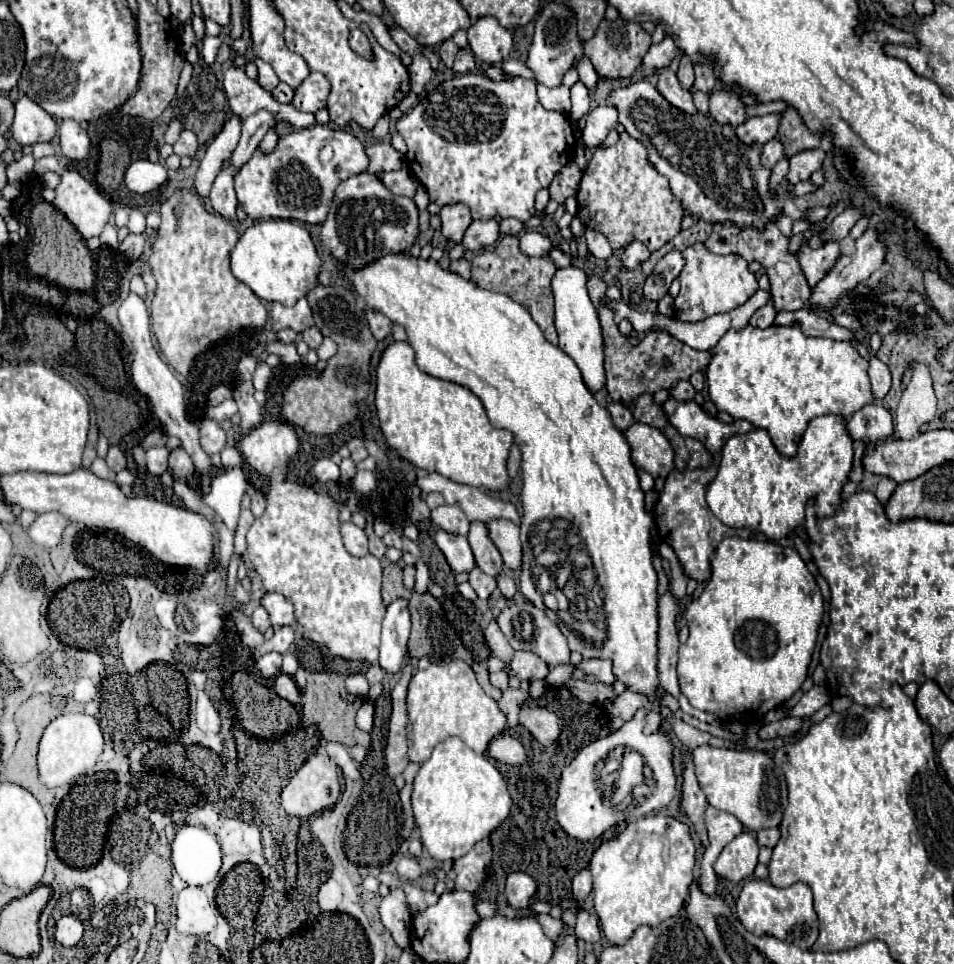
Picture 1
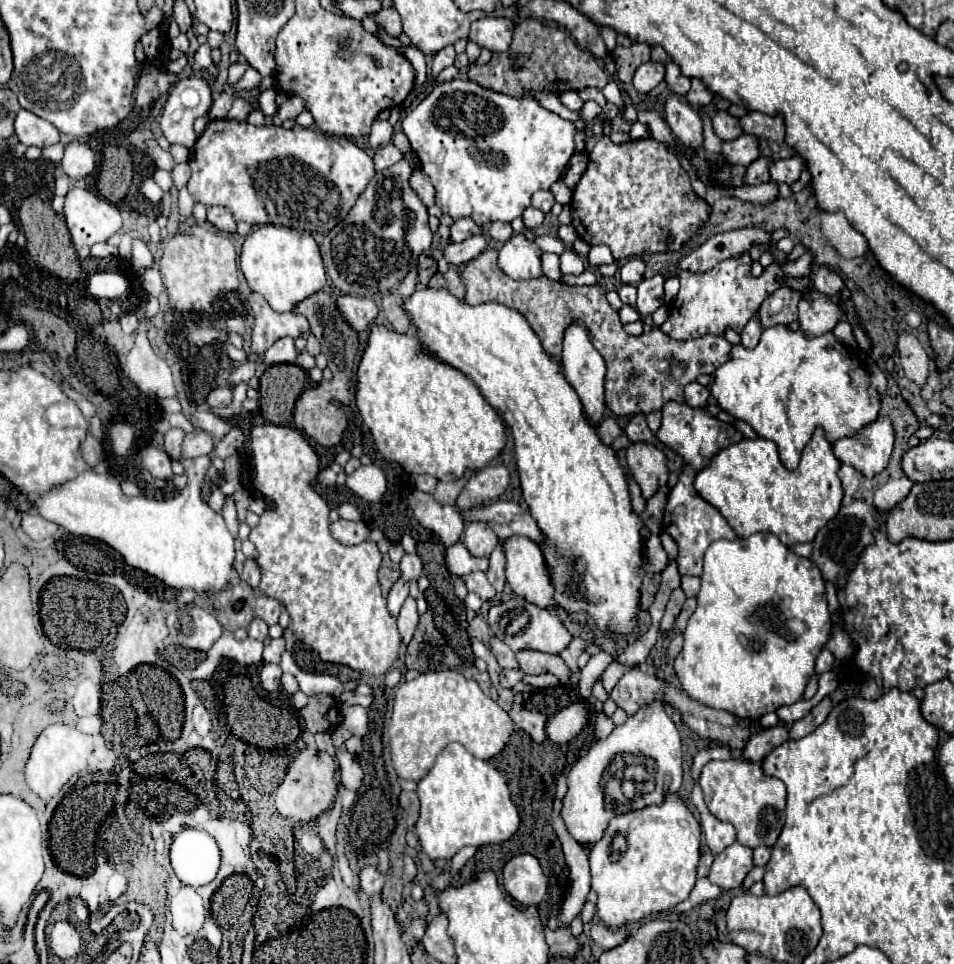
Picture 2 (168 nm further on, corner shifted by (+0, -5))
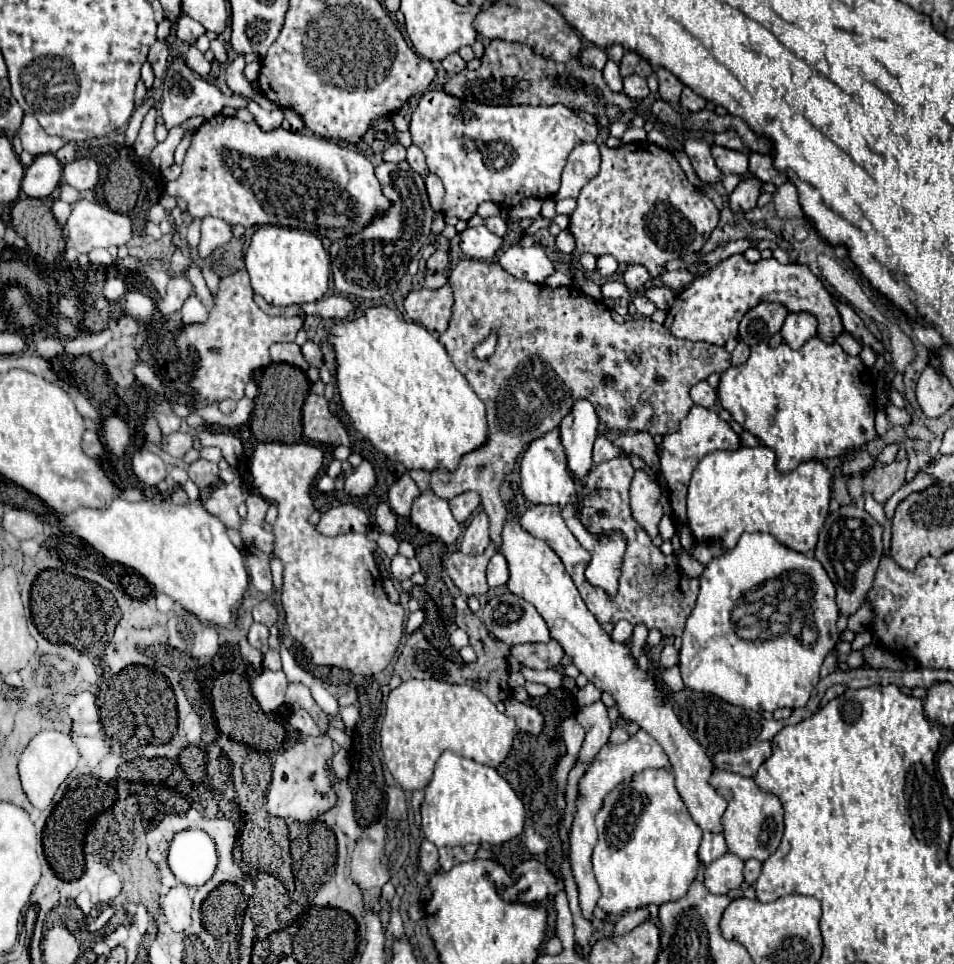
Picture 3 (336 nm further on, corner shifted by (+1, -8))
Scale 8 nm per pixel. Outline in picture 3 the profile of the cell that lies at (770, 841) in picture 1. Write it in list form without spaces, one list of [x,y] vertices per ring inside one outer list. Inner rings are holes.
[[[747,860],[745,862],[745,870],[743,870],[743,876],[745,876],[745,882],[749,882],[749,884],[753,884],[757,878],[759,878],[759,872],[761,872],[761,862],[759,860]]]

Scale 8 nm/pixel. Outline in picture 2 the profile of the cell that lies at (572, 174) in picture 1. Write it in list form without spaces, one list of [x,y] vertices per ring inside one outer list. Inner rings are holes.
[[[538,191],[538,193],[534,193],[534,197],[532,197],[532,205],[534,205],[536,209],[544,211],[544,213],[548,213],[554,203],[556,203],[556,201],[554,201],[552,191]]]

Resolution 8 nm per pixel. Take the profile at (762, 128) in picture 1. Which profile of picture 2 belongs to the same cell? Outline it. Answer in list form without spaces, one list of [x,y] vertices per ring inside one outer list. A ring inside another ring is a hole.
[[[742,133],[738,139],[724,141],[722,155],[732,165],[748,167],[752,161],[756,161],[760,157],[760,147],[756,145],[756,137]]]

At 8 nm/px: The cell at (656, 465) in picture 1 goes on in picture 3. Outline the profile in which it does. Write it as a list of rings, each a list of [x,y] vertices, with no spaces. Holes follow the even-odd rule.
[[[637,470],[631,482],[631,512],[651,538],[659,534],[659,520],[663,518],[659,494],[659,486],[643,470]]]

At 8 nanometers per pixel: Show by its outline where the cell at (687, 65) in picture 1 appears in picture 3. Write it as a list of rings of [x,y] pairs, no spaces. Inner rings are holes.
[[[655,68],[655,74],[659,78],[659,94],[661,94],[661,98],[667,100],[667,102],[671,102],[671,104],[677,104],[679,96],[681,96],[681,90],[683,90],[681,80],[675,78],[665,68]]]

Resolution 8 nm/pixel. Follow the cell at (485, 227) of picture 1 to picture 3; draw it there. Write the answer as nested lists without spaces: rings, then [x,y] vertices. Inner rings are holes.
[[[435,250],[429,258],[427,258],[427,268],[433,272],[443,272],[449,268],[449,254],[443,250]]]

